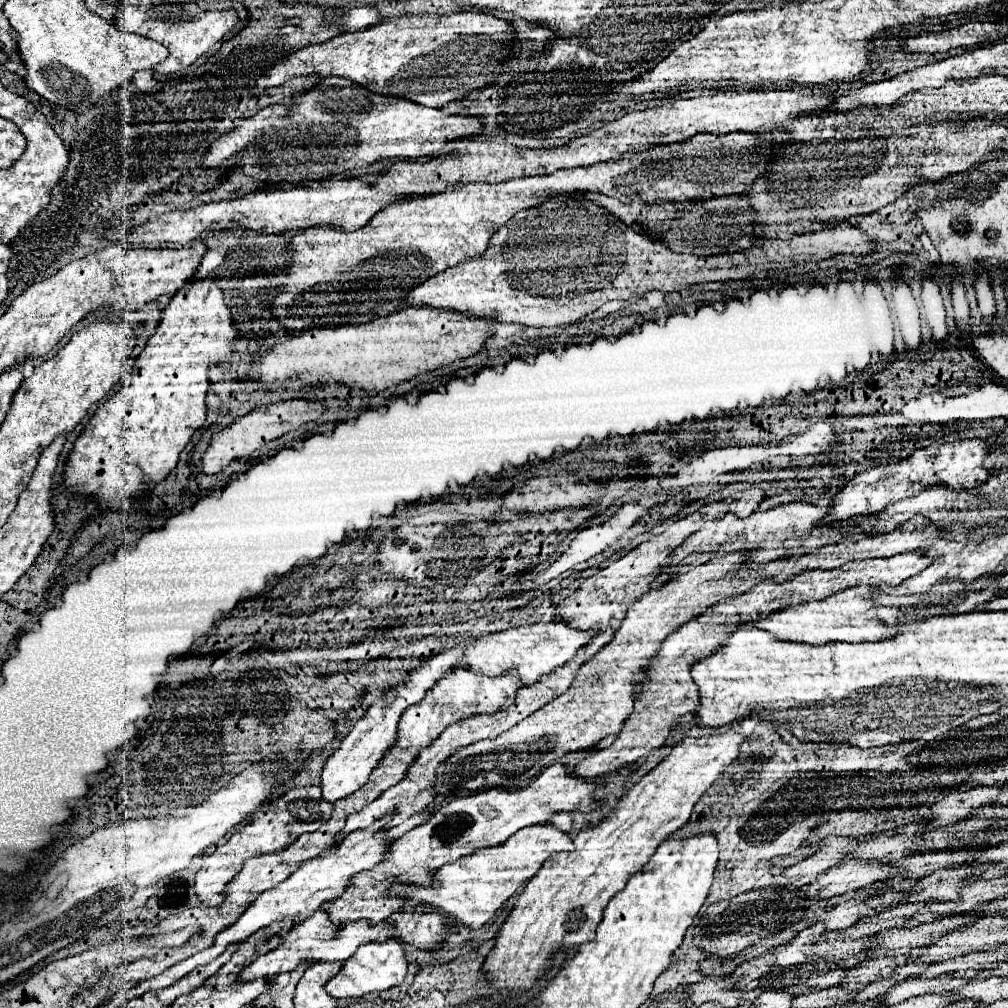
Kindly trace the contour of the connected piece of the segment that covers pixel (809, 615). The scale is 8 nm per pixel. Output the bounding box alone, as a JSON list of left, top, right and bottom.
[741,588,891,644]

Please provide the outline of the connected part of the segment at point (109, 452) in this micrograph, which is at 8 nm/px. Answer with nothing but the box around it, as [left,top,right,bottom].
[65,278,241,508]

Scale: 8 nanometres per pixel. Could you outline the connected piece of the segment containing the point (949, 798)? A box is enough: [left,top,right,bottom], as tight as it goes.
[931,788,999,824]

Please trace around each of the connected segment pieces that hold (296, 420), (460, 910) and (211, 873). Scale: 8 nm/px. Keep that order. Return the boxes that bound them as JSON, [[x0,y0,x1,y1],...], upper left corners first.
[[203,400,323,474],[389,824,573,930],[195,786,333,906]]

